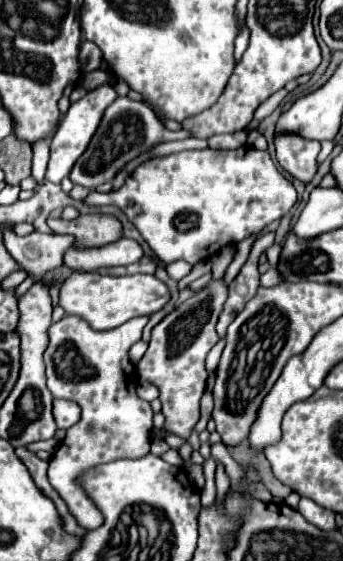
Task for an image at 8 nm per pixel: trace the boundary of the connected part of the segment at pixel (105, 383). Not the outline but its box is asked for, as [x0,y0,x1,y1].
[45,316,153,530]

